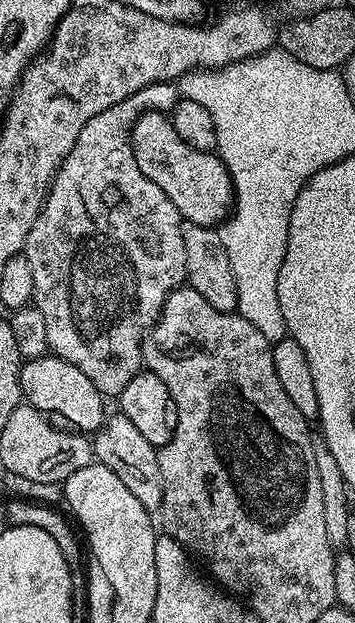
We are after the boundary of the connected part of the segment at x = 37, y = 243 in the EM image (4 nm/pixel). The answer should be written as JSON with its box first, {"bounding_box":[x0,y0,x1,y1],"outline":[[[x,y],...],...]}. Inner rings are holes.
{"bounding_box":[23,107,187,397],"outline":[[[108,107],[103,109],[103,113],[95,113],[95,117],[91,117],[91,121],[83,125],[79,137],[75,137],[75,145],[71,145],[71,153],[67,153],[53,182],[49,184],[49,194],[45,196],[45,203],[35,225],[31,225],[31,233],[23,252],[27,261],[31,261],[31,277],[35,277],[32,306],[37,307],[39,313],[43,313],[43,321],[47,321],[49,351],[60,359],[71,361],[71,365],[81,370],[90,379],[91,385],[99,389],[102,397],[120,396],[121,391],[127,389],[127,381],[131,381],[131,377],[142,370],[141,344],[145,342],[145,335],[161,316],[161,310],[165,308],[170,293],[186,282],[187,273],[187,249],[183,245],[185,227],[181,214],[175,209],[175,205],[171,205],[167,193],[163,193],[163,189],[159,189],[159,185],[155,185],[155,181],[148,179],[139,169],[139,161],[135,161],[133,152],[133,119],[121,119],[119,112],[117,107]],[[101,167],[109,167],[109,175],[105,175]]]}

